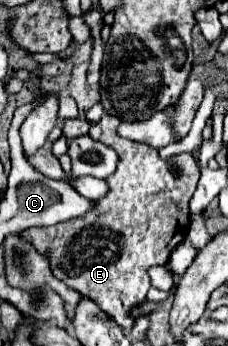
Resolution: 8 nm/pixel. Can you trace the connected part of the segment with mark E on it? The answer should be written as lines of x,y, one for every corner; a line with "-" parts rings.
104,115
90,131
92,139
110,145
120,155
116,173
106,179
110,191
96,201
96,211
52,227
30,227
20,231
18,237
38,253
48,249
56,279
82,295
92,295
108,317
130,329
134,325
132,311
146,299
150,289
148,267
162,265
170,255
170,243
178,245
184,239
188,201
196,191
200,169
194,153
162,159
158,149
148,143
120,137
120,123
114,115

